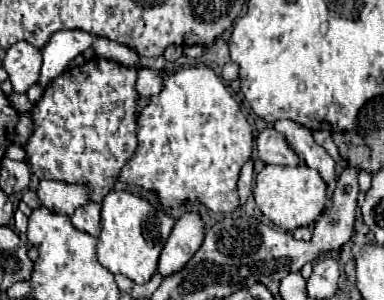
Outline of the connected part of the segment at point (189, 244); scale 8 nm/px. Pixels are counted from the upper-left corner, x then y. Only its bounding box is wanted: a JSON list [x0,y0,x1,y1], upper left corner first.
[158,212,204,278]

